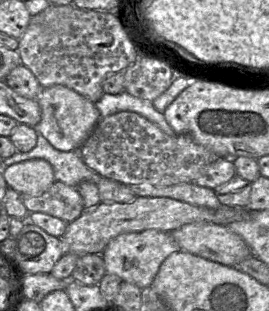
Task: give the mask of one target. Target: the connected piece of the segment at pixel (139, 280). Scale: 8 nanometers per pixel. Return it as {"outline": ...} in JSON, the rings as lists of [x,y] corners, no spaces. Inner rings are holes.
{"outline":[[[144,230],[116,236],[108,243],[101,256],[106,273],[116,275],[122,282],[128,282],[143,289],[152,284],[166,257],[179,250],[180,247],[172,237],[171,232]]]}

